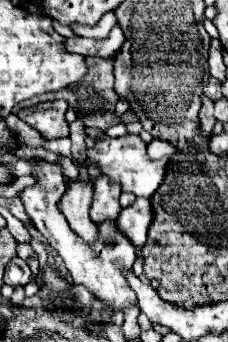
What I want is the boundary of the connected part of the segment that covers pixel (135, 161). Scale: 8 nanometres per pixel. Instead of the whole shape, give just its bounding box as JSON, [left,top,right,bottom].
[88,130,170,198]

